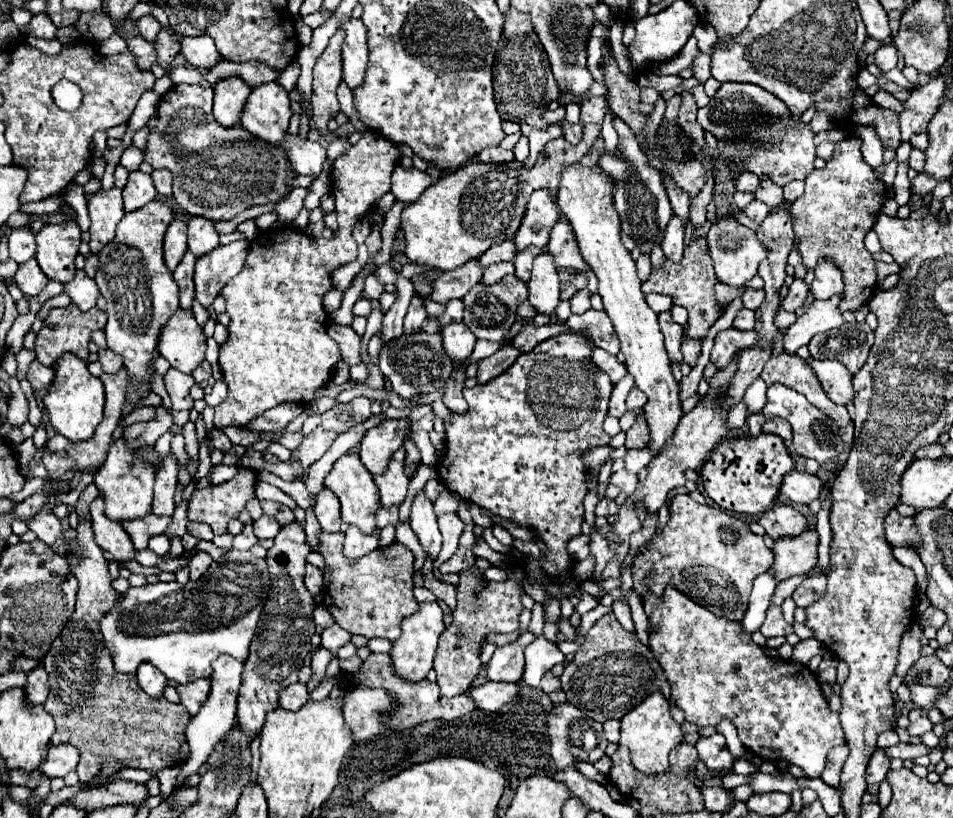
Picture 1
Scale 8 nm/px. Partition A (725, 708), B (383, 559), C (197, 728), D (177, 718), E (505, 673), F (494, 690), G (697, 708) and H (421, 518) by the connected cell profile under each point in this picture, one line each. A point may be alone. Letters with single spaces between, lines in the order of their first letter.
A G
B
C
D
E
F
H

